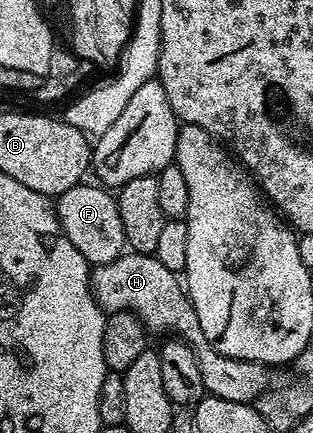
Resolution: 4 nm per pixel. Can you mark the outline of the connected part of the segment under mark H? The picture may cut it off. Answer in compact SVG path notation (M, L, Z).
M128 251L113 262L91 269L91 292L104 313L131 312L139 317L148 333L174 334L195 351L201 366L201 378L208 394L228 400L254 405L255 401L272 387L271 376L264 365L248 360L234 360L217 350L205 338L201 322L197 322L197 310L193 310L180 277L170 272L154 254Z

